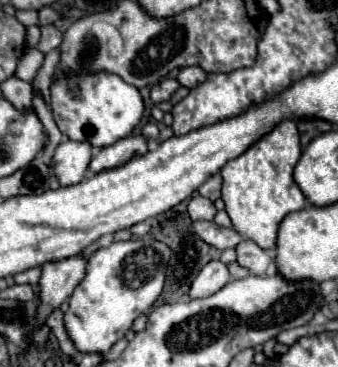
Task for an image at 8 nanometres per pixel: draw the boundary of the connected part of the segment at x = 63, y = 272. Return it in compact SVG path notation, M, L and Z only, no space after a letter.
M74 255L62 261L50 261L42 265L40 277L40 305L38 305L38 325L44 323L46 315L56 309L62 301L70 297L76 285L86 275L86 257Z

